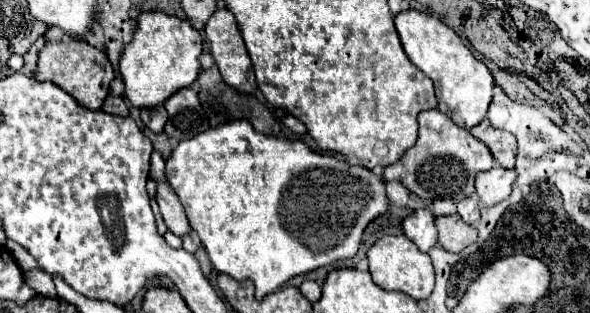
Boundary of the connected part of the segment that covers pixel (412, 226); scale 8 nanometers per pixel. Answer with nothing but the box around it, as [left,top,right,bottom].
[403,210,437,252]

